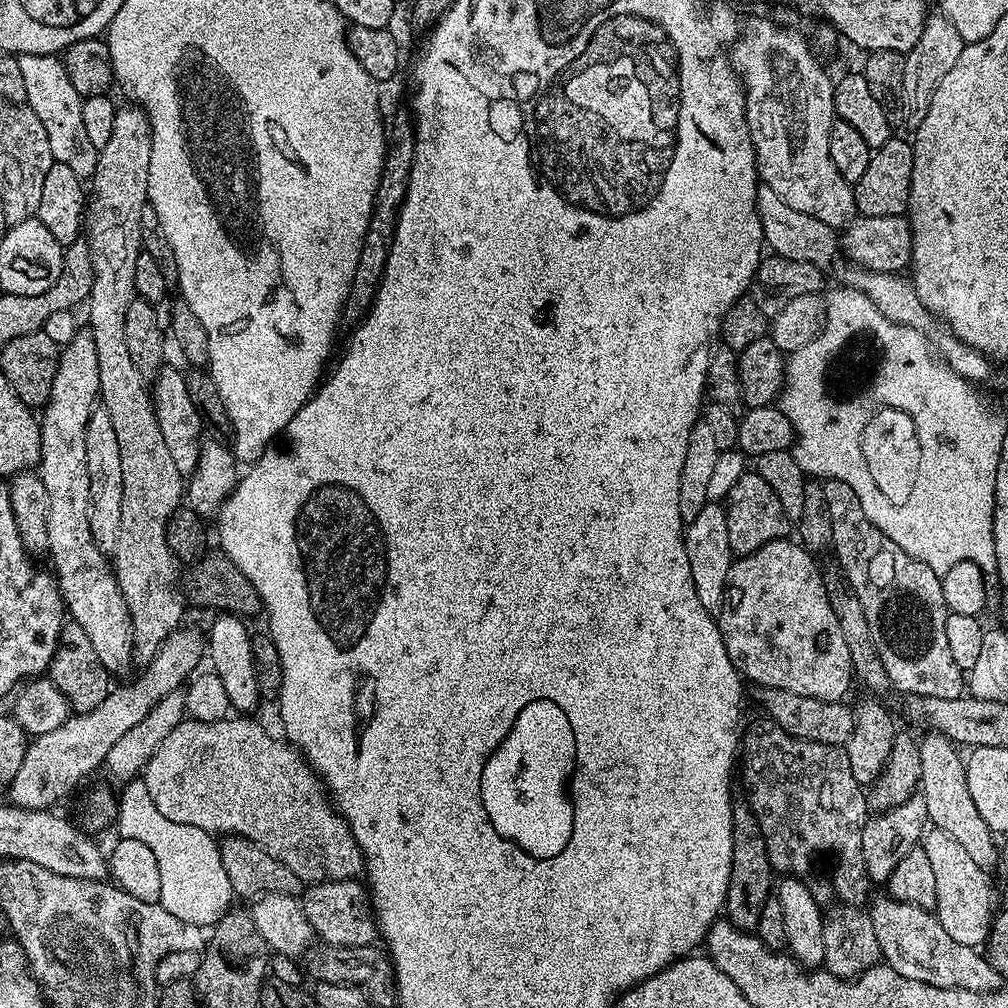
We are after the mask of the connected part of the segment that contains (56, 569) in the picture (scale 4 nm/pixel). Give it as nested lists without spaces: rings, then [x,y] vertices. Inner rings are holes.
[[[80,330],[69,344],[60,348],[60,365],[54,374],[54,382],[50,386],[48,401],[42,409],[40,421],[40,437],[42,438],[42,454],[38,465],[38,475],[46,486],[49,499],[48,532],[49,542],[47,555],[52,555],[51,571],[64,595],[64,607],[71,623],[82,626],[98,653],[102,666],[113,677],[120,676],[128,667],[133,667],[132,654],[132,619],[126,610],[126,598],[122,598],[120,584],[116,581],[115,571],[109,557],[94,542],[94,534],[90,534],[90,474],[86,470],[86,426],[90,422],[90,414],[98,406],[100,400],[100,375],[98,374],[98,350],[94,346],[91,331]]]

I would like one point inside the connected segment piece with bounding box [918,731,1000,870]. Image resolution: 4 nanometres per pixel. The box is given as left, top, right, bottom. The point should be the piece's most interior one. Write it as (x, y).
(943, 787)

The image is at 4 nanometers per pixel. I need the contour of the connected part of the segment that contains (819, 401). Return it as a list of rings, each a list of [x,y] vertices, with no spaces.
[[[836,286],[830,292],[823,301],[823,327],[808,345],[791,353],[786,360],[784,386],[778,397],[778,407],[786,414],[786,418],[790,418],[794,437],[790,449],[792,457],[809,477],[819,478],[821,481],[846,482],[846,486],[854,490],[854,498],[858,498],[858,506],[862,506],[862,514],[866,514],[869,522],[878,526],[878,530],[882,530],[882,534],[893,540],[903,552],[930,566],[930,570],[943,574],[960,562],[972,562],[985,574],[995,573],[994,486],[998,474],[998,458],[1002,454],[1002,438],[1006,434],[1003,418],[988,409],[987,402],[972,389],[975,388],[973,381],[964,380],[954,374],[954,370],[950,370],[947,364],[938,359],[933,345],[924,337],[927,335],[923,331],[905,324],[896,324],[886,318],[886,314],[882,314],[882,310],[878,310],[878,306],[874,306],[874,302],[870,302],[870,298],[856,288]]]

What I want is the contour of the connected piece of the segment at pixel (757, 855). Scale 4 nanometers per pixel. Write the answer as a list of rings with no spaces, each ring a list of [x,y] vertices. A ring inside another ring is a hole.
[[[738,800],[732,807],[730,882],[724,899],[724,916],[730,924],[747,932],[755,931],[762,907],[772,894],[774,869],[766,854],[761,827],[747,801]]]

